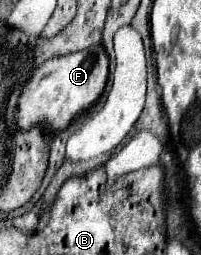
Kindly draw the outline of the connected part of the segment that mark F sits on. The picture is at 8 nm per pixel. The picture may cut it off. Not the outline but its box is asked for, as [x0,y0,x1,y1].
[17,44,109,132]

